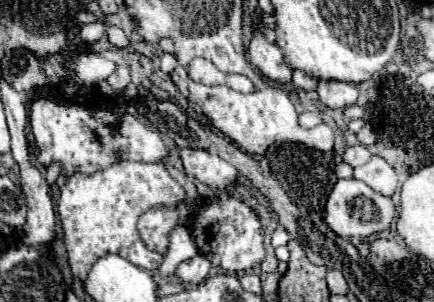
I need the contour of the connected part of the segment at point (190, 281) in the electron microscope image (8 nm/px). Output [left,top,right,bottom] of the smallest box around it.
[175,254,211,286]

